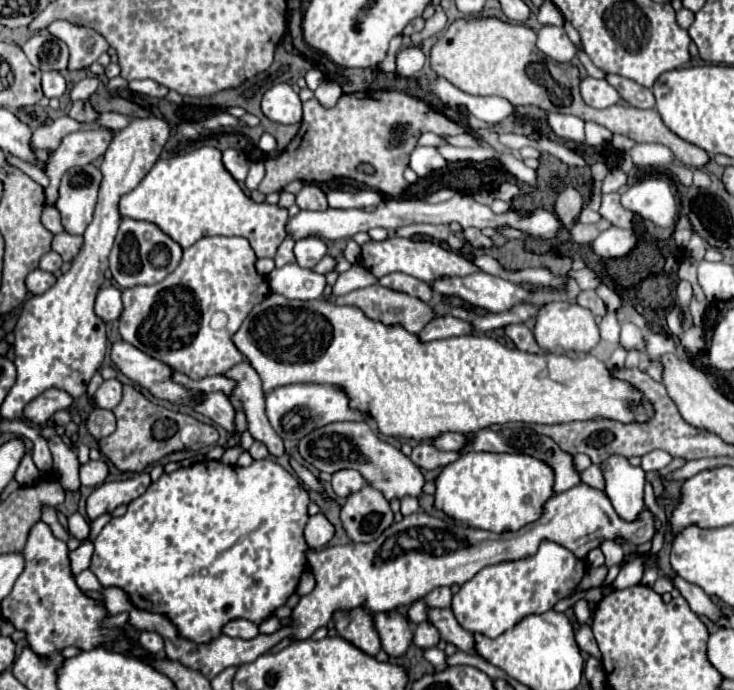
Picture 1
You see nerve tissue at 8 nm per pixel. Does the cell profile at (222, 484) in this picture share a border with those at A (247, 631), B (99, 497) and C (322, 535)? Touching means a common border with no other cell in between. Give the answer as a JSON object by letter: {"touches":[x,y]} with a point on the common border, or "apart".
{"A":{"touches":[239,618]},"B":{"touches":[140,494]},"C":{"touches":[303,533]}}

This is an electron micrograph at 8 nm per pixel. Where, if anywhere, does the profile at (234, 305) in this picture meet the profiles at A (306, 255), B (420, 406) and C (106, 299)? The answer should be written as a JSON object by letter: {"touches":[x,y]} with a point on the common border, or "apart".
{"A":"apart","B":{"touches":[241,325]},"C":{"touches":[122,305]}}

